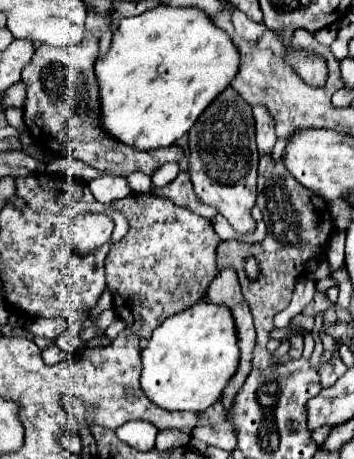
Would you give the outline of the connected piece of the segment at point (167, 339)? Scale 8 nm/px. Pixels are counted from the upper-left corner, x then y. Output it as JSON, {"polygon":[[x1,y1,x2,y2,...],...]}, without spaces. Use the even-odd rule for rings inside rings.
{"polygon":[[201,301,167,317,153,331,141,359,143,391,155,405,171,411,201,411,211,407,237,373,241,359,231,309]]}

